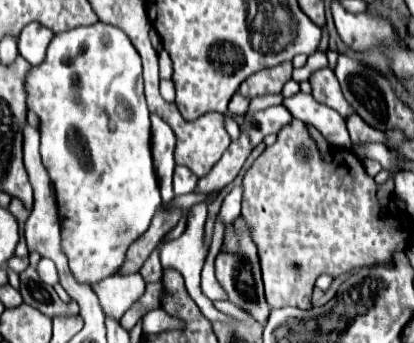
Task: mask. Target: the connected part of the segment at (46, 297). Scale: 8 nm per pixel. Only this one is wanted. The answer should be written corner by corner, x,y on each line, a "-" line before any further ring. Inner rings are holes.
30,253
30,267
26,271
20,273
20,293
26,305
38,309
40,313
54,317
54,315
66,315
66,313
78,313
78,305
76,309
72,305
66,305
60,301
60,297
56,295
56,291
42,283
38,273
36,273
36,263
38,263
38,255

